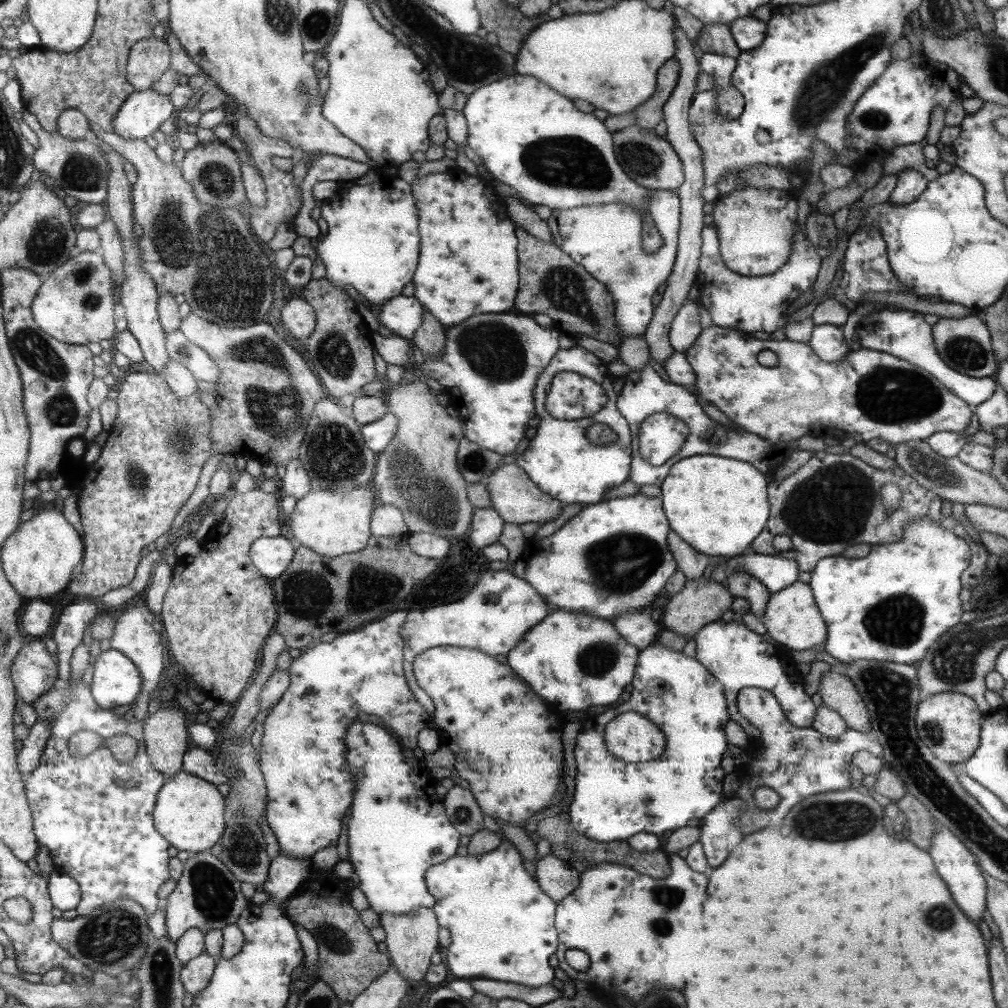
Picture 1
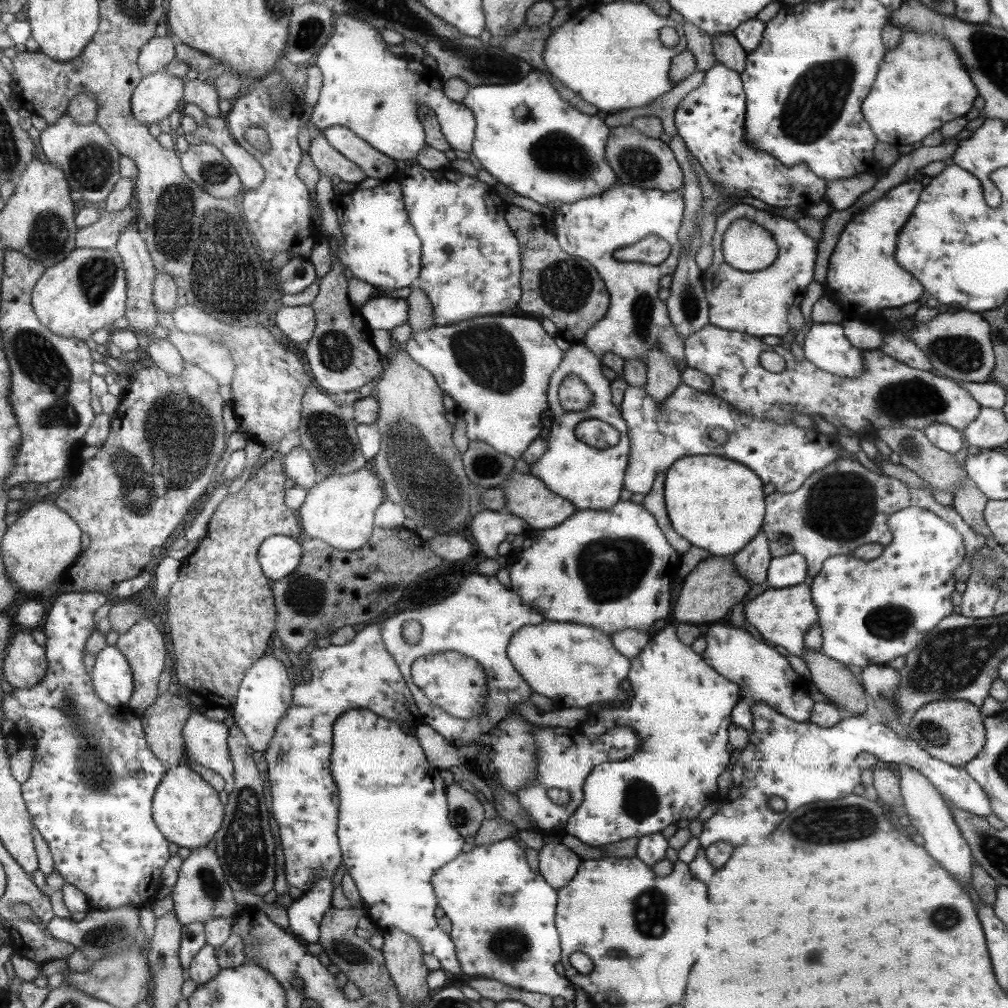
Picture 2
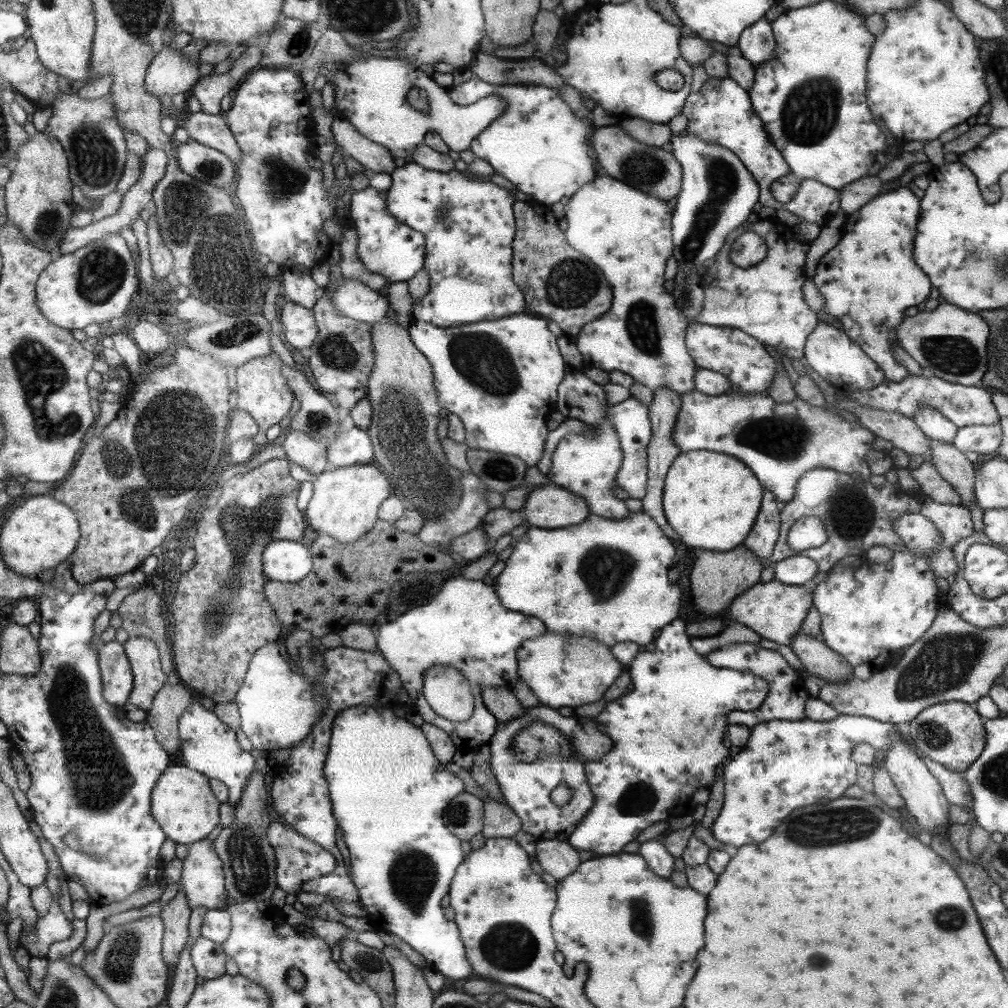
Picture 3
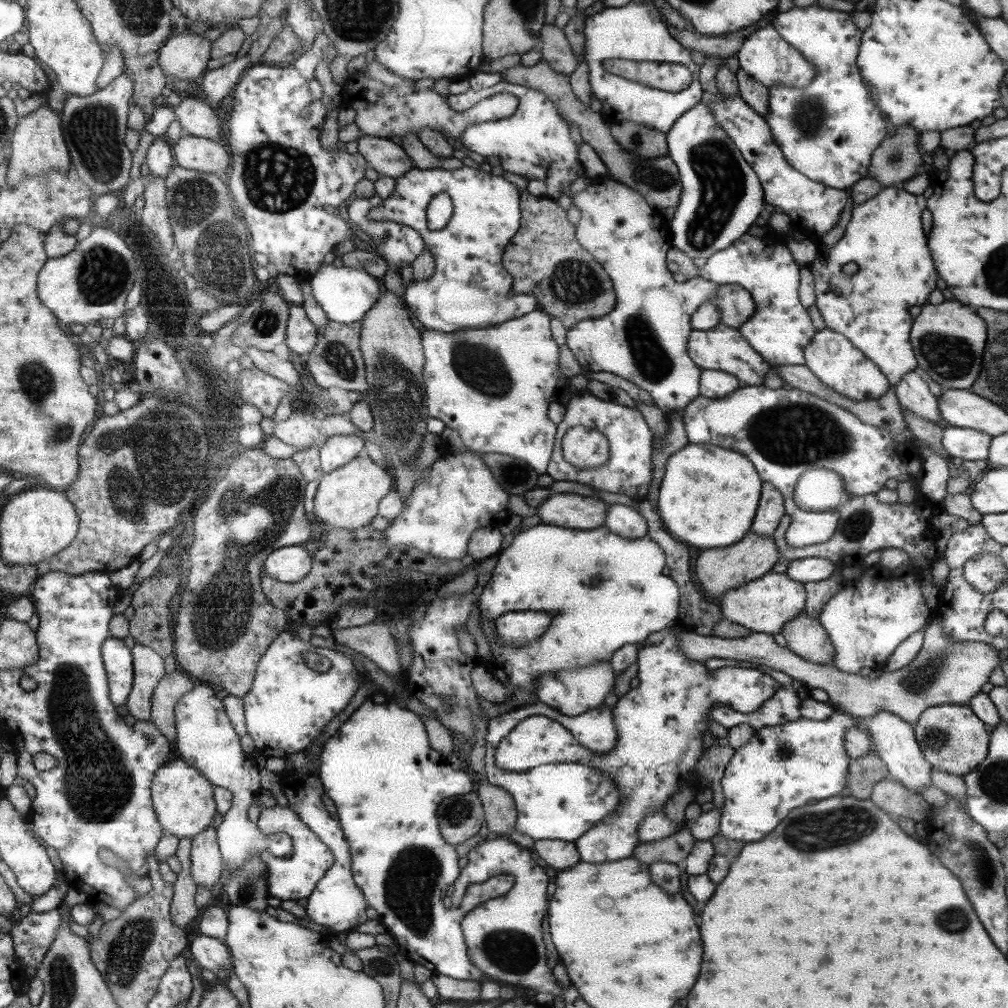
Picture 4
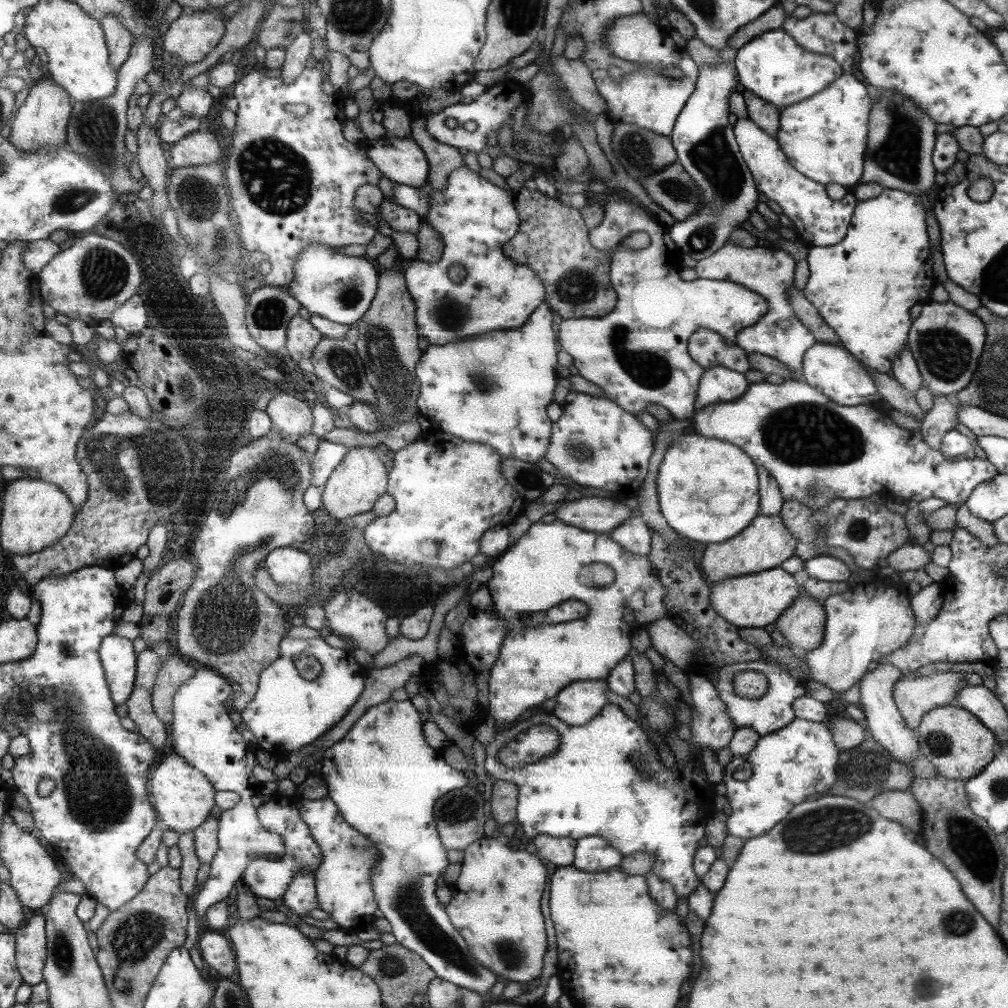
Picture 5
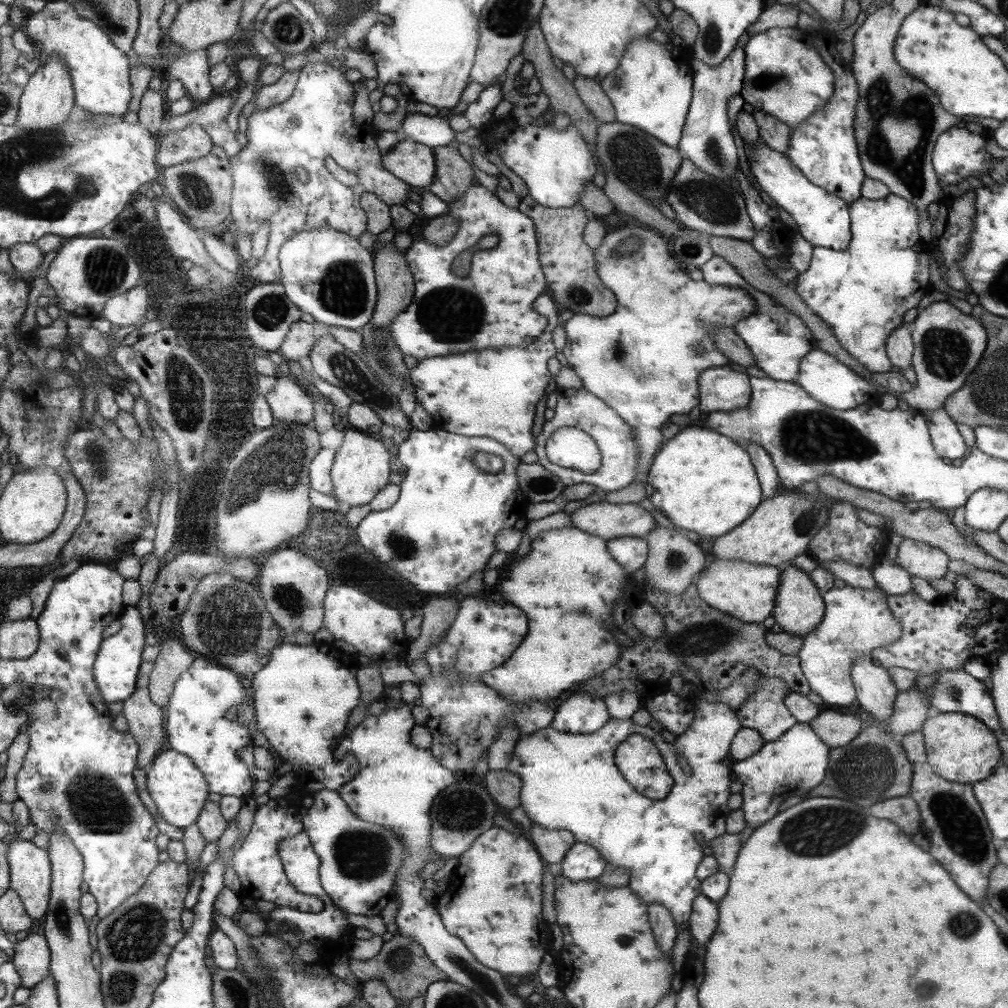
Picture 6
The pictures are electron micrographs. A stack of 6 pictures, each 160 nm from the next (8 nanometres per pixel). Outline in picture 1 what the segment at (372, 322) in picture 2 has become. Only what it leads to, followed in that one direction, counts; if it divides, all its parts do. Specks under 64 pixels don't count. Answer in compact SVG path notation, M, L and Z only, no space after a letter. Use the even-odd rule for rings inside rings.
M399 295L373 312L379 322L398 337L412 338L424 322L424 306L413 296Z

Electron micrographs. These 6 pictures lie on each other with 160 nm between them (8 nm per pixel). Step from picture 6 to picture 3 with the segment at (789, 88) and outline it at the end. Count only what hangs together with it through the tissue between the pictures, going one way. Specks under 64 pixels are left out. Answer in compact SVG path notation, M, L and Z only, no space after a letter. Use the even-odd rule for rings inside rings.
M760 19L743 30L736 42L741 56L746 58L753 66L760 62L771 61L775 50L775 35L772 34L771 22Z

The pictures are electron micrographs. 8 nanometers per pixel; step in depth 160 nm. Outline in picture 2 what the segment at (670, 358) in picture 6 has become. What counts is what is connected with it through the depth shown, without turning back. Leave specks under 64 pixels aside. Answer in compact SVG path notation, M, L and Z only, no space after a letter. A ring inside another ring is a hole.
M617 184L597 196L583 198L572 204L563 203L555 210L555 214L552 214L551 228L560 241L561 249L592 263L597 275L604 280L604 286L611 296L605 316L588 330L584 340L581 341L597 358L601 358L604 352L611 352L623 362L639 359L645 364L647 354L655 345L659 345L660 349L676 364L681 363L683 367L687 367L684 362L683 338L680 338L675 327L672 326L672 321L668 317L667 304L657 298L659 279L673 273L681 253L681 242L677 234L684 222L684 204L684 196L681 196L677 190L669 192ZM648 234L657 235L670 244L670 253L661 264L651 266L649 263L623 262L616 257L618 249L635 245L637 239L647 237Z

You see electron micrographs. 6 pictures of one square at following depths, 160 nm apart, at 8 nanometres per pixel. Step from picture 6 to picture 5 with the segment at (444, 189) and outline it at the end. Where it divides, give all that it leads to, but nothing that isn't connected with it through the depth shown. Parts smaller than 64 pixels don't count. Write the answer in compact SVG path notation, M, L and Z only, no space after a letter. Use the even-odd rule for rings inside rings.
M418 114L410 121L411 138L418 143L425 159L428 160L428 183L433 189L441 190L447 186L447 176L465 166L462 155L453 146L433 140L426 131L424 116Z

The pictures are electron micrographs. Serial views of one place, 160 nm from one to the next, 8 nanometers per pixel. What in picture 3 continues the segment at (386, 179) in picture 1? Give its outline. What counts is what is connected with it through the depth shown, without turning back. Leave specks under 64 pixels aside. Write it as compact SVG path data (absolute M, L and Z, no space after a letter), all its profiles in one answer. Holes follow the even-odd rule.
M369 186L361 190L352 189L347 224L355 229L356 255L369 272L385 277L387 284L407 282L424 268L425 238L420 231L397 222L393 216L389 216L389 212L385 212L387 197L386 191Z

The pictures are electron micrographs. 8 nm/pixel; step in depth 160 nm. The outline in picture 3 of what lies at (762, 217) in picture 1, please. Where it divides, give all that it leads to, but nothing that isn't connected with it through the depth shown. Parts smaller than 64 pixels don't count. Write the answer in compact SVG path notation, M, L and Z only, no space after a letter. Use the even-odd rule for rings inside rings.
M743 231L729 239L731 261L739 267L749 268L764 260L768 245L760 235L753 231Z

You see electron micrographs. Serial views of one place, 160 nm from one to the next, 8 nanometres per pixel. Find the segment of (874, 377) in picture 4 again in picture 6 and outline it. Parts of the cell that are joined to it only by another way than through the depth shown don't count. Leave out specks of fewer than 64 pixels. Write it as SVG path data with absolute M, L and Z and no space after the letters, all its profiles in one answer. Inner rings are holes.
M816 347L800 362L796 383L804 387L817 402L825 403L825 406L835 410L851 410L864 402L878 398L876 390L860 375L833 355Z

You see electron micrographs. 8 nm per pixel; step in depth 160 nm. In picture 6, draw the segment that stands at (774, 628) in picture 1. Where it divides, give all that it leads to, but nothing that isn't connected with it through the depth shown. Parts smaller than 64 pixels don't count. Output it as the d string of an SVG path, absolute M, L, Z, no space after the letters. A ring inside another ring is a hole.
M709 559L695 577L696 589L701 599L710 607L724 611L727 615L745 623L761 623L772 616L776 594L780 585L780 566L767 566L742 560Z

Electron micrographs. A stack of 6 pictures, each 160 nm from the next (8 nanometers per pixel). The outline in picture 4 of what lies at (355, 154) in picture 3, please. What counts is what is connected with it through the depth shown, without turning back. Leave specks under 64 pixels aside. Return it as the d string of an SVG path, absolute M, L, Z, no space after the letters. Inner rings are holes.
M361 136L357 139L357 153L378 175L393 180L416 168L404 148L389 139Z

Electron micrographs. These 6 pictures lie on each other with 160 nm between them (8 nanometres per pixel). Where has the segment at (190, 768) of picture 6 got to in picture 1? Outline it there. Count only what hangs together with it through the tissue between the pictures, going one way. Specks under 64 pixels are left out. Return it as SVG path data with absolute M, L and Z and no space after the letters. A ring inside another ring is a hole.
M181 771L167 779L161 789L154 819L157 830L173 842L178 850L186 850L189 854L209 851L209 848L221 838L223 832L223 798L215 790L215 785L197 778L194 774Z

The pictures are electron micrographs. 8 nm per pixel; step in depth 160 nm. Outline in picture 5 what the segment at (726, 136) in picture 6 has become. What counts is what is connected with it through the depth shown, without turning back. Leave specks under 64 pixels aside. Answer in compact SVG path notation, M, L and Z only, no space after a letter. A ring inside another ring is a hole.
M717 63L708 67L703 65L698 70L696 88L693 89L688 101L685 102L684 108L680 110L676 118L672 133L668 139L672 142L672 147L676 150L677 162L692 176L697 187L700 188L701 208L697 210L691 218L683 222L675 221L669 227L669 236L673 239L675 246L682 254L688 254L693 260L707 258L711 253L719 250L734 232L739 224L745 223L747 216L755 211L757 206L756 184L751 180L751 174L745 166L746 162L741 160L741 154L737 152L737 144L733 140L731 124L727 120L727 96L731 96L732 90L735 89L736 80L735 63Z

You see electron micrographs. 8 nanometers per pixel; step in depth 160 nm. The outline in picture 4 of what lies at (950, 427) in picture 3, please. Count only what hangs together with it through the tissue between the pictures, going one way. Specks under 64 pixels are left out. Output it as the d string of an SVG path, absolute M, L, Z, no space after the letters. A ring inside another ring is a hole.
M916 370L905 374L893 389L902 410L914 414L919 419L937 424L941 415L937 398L932 395L928 383Z

